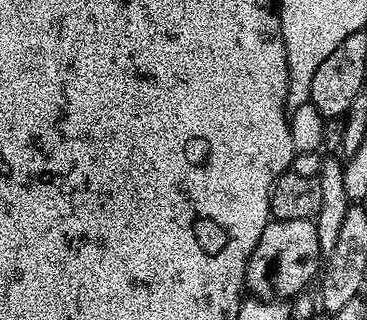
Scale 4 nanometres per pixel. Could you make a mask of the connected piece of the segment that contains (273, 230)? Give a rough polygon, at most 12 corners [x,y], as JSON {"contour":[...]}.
{"contour":[[271,219],[248,258],[254,298],[294,298],[324,262],[313,220]]}

